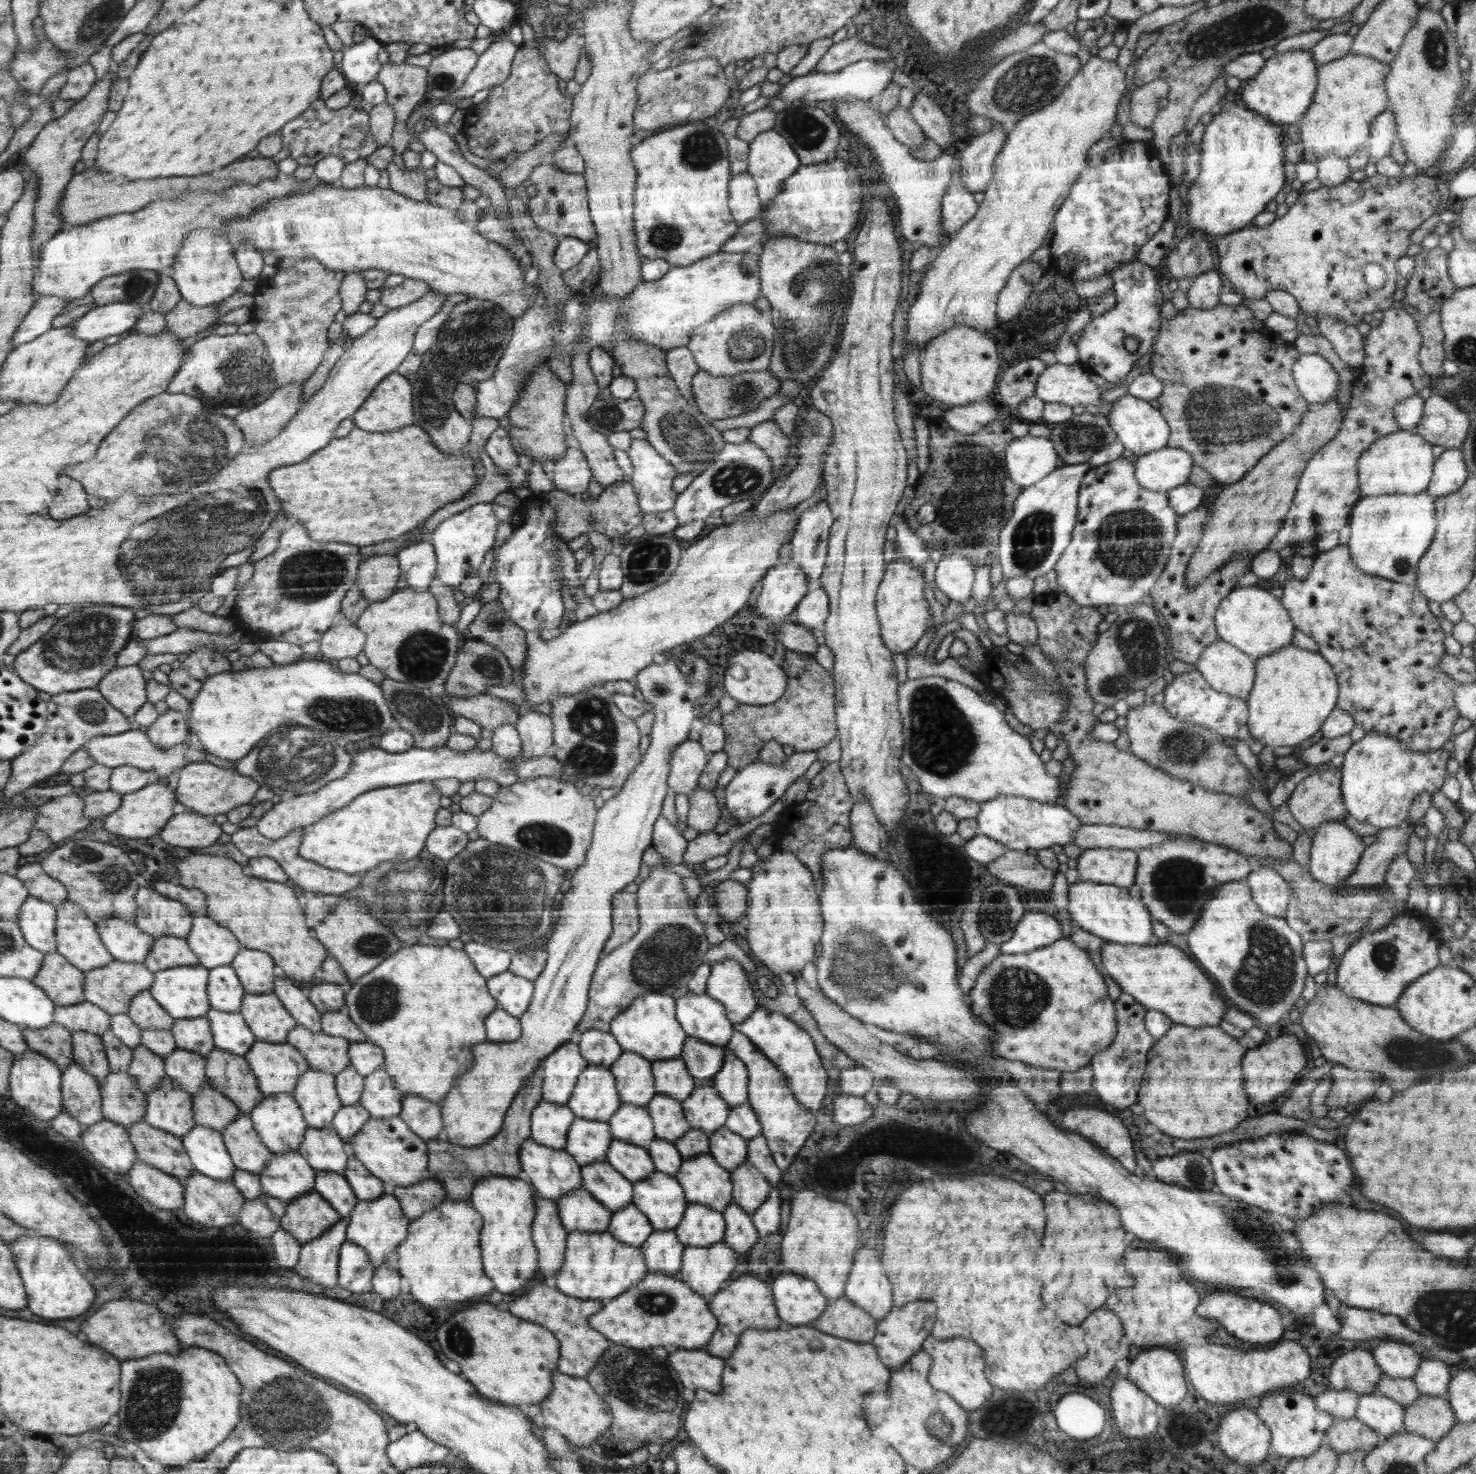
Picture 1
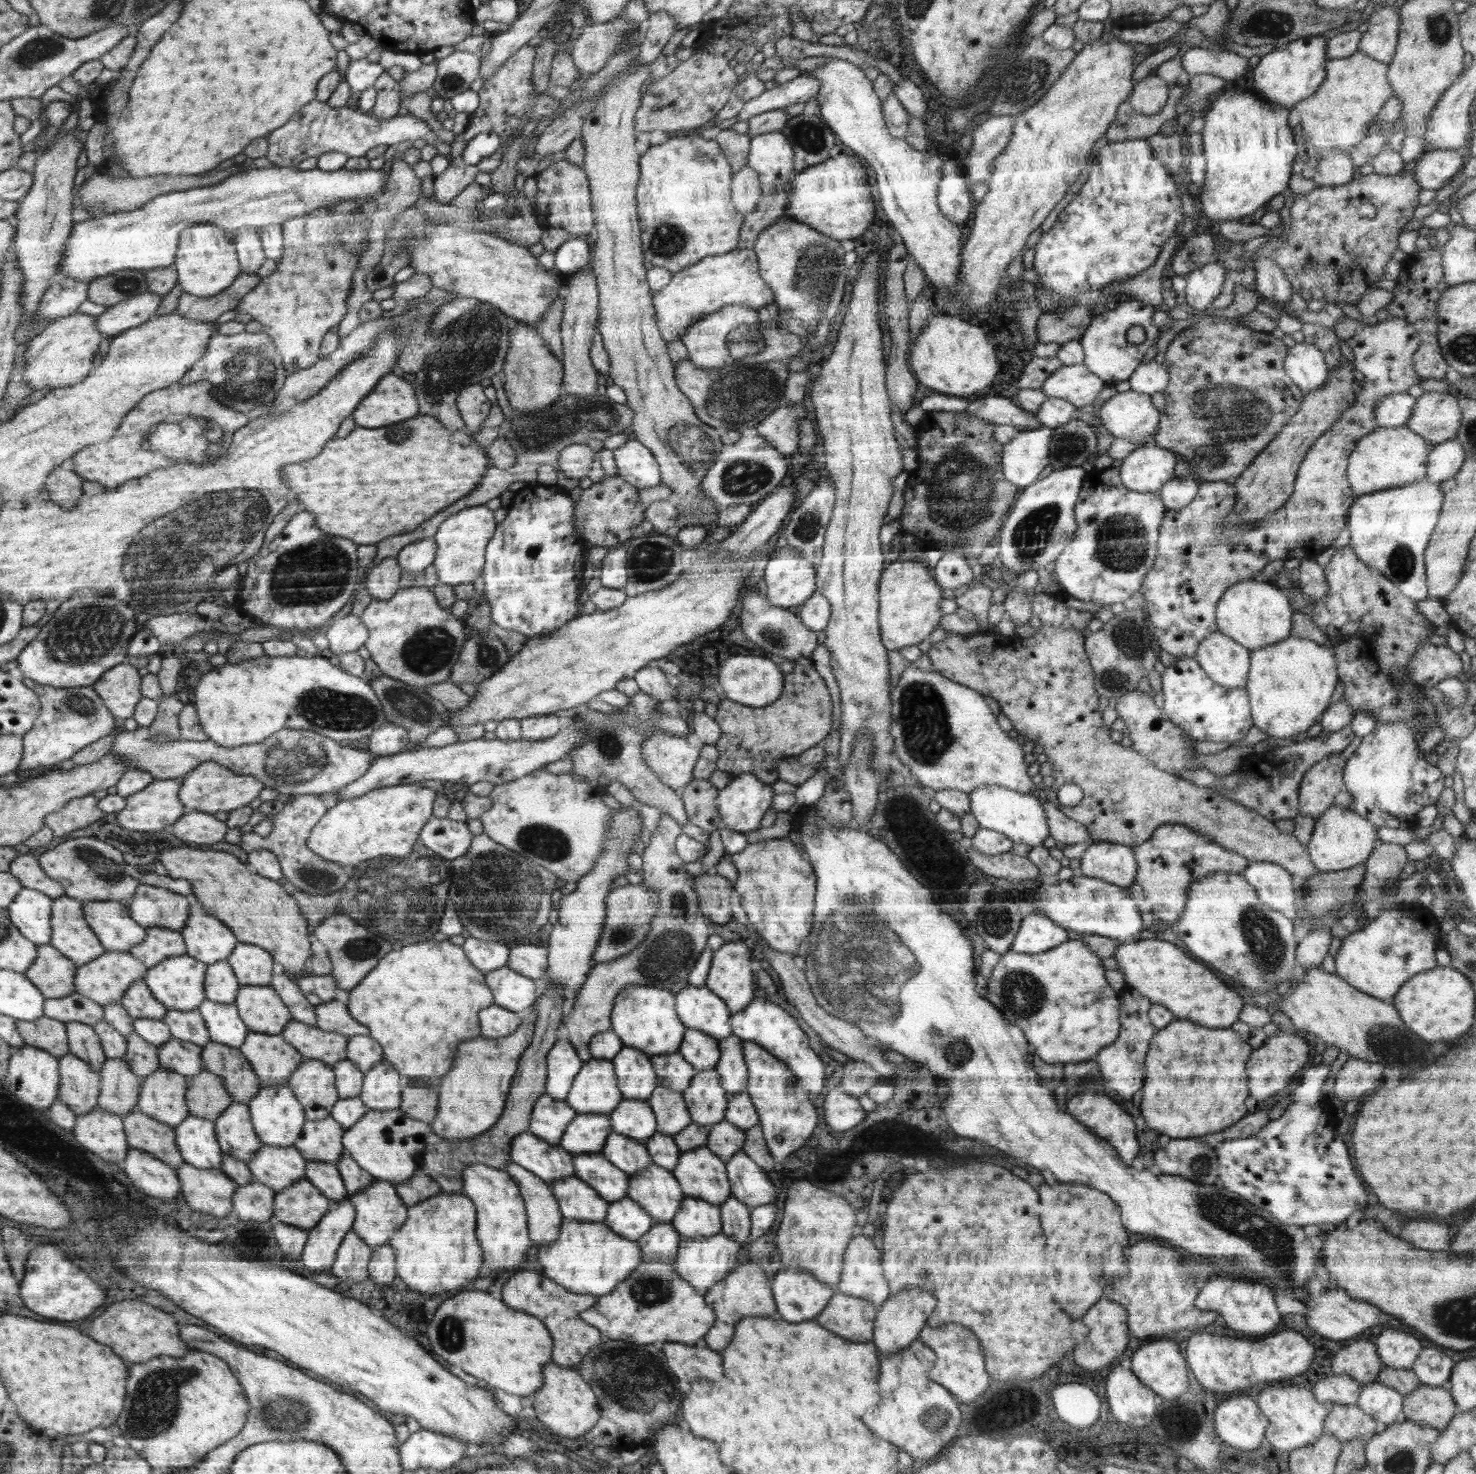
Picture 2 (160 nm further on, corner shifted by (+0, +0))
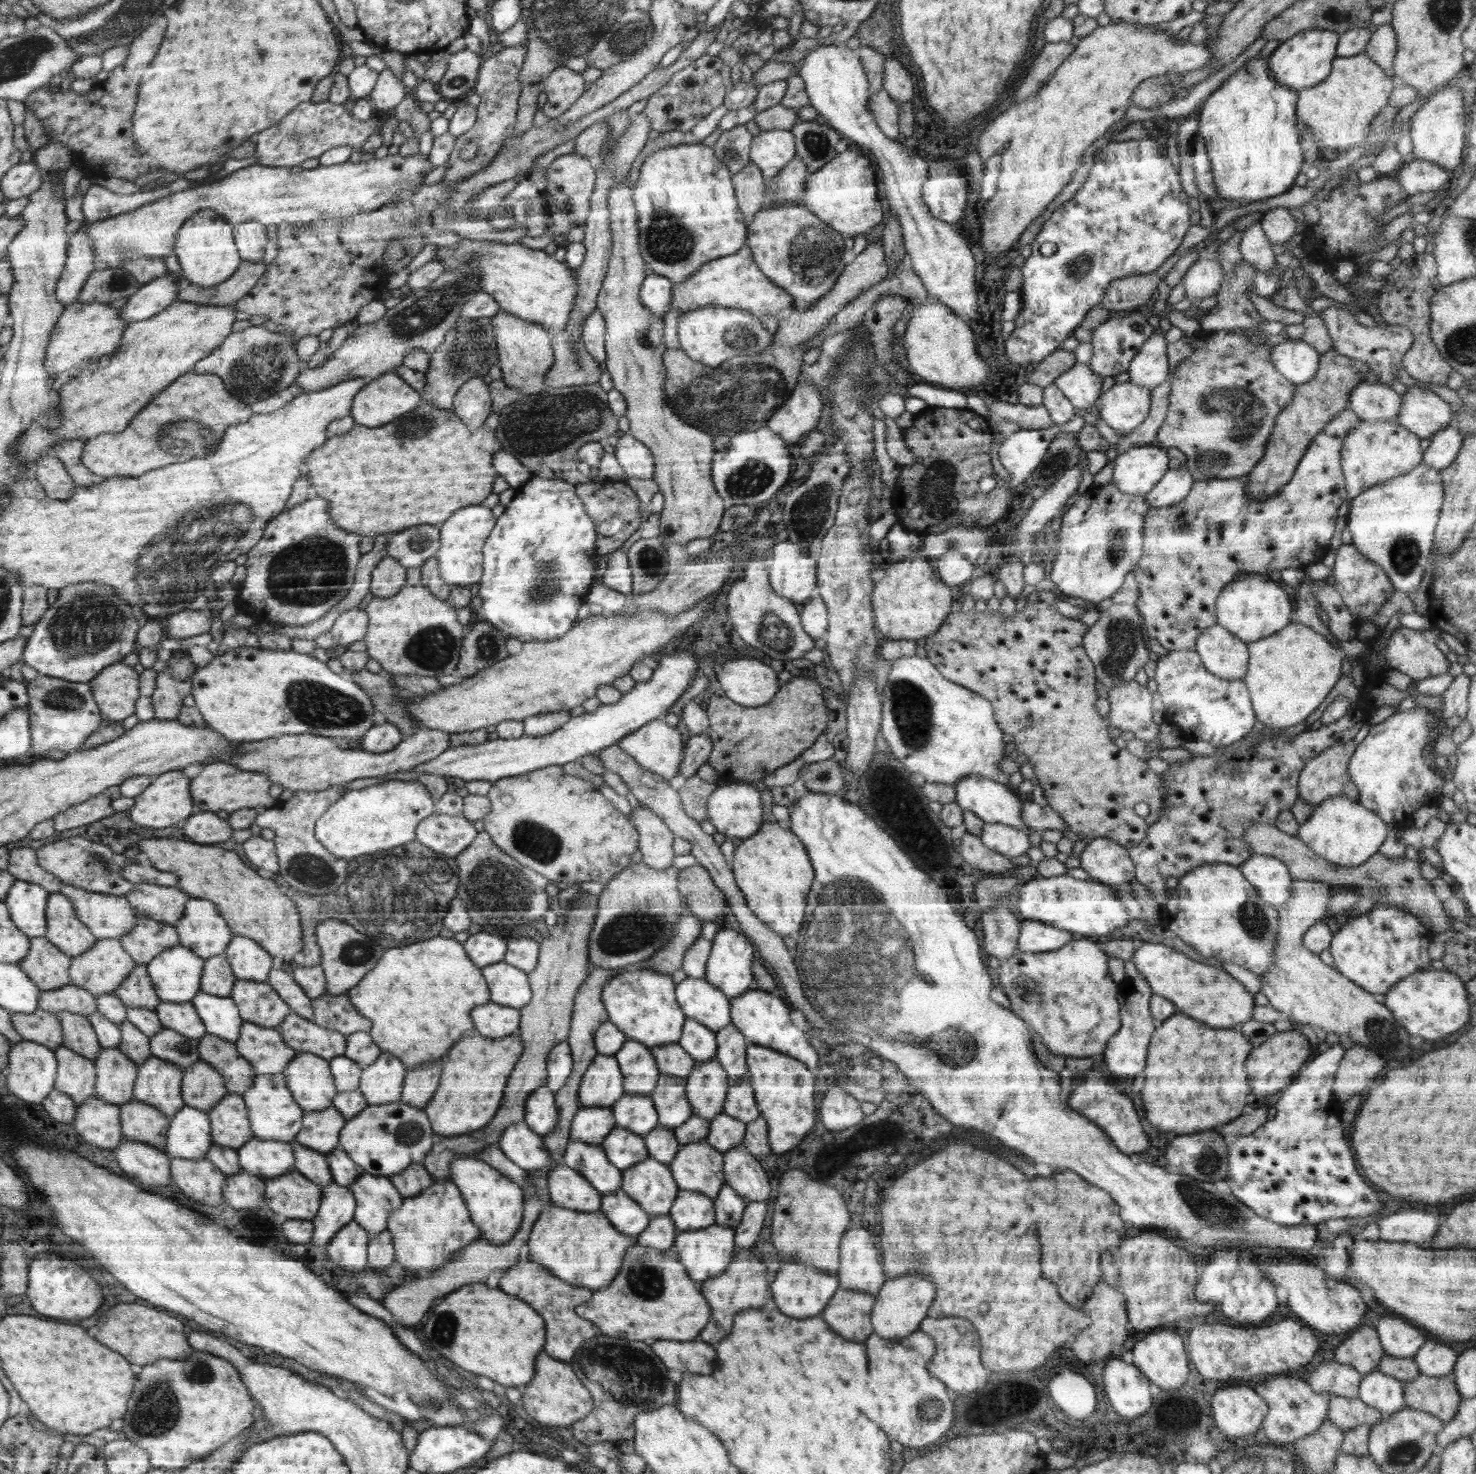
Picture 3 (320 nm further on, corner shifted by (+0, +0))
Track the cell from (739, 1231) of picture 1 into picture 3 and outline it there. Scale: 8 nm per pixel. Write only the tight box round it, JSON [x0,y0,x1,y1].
[714,1183,747,1229]

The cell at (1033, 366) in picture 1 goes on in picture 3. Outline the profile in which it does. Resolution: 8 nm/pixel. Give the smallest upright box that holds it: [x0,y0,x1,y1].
[1027,349,1076,389]

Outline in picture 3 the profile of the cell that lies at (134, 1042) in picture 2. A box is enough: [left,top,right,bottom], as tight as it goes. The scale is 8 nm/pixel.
[117,1020,152,1065]

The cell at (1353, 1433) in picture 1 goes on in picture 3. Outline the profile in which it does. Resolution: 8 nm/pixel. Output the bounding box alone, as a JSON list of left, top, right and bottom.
[1328,1396,1384,1432]

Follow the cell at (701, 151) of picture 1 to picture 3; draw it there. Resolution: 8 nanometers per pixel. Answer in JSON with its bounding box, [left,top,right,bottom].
[635,143,746,283]

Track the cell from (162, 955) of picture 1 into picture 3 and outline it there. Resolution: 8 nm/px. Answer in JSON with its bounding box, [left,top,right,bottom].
[120,917,180,965]

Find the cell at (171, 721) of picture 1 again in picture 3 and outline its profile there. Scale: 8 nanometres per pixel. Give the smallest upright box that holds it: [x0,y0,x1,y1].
[152,652,198,720]

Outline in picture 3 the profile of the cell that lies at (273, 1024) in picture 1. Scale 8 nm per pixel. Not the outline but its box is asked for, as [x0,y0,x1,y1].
[229,979,293,1028]

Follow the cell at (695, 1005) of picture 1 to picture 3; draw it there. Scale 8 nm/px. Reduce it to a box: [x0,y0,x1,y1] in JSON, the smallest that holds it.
[676,978,731,1031]

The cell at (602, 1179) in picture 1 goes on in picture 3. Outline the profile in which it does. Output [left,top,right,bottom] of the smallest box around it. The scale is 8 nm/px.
[563,1142,622,1195]

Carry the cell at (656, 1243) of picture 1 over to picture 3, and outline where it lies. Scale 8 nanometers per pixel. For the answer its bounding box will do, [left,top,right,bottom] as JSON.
[637,1214,678,1251]

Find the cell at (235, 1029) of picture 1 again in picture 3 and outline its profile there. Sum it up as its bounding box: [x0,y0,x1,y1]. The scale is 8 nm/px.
[191,990,244,1043]

